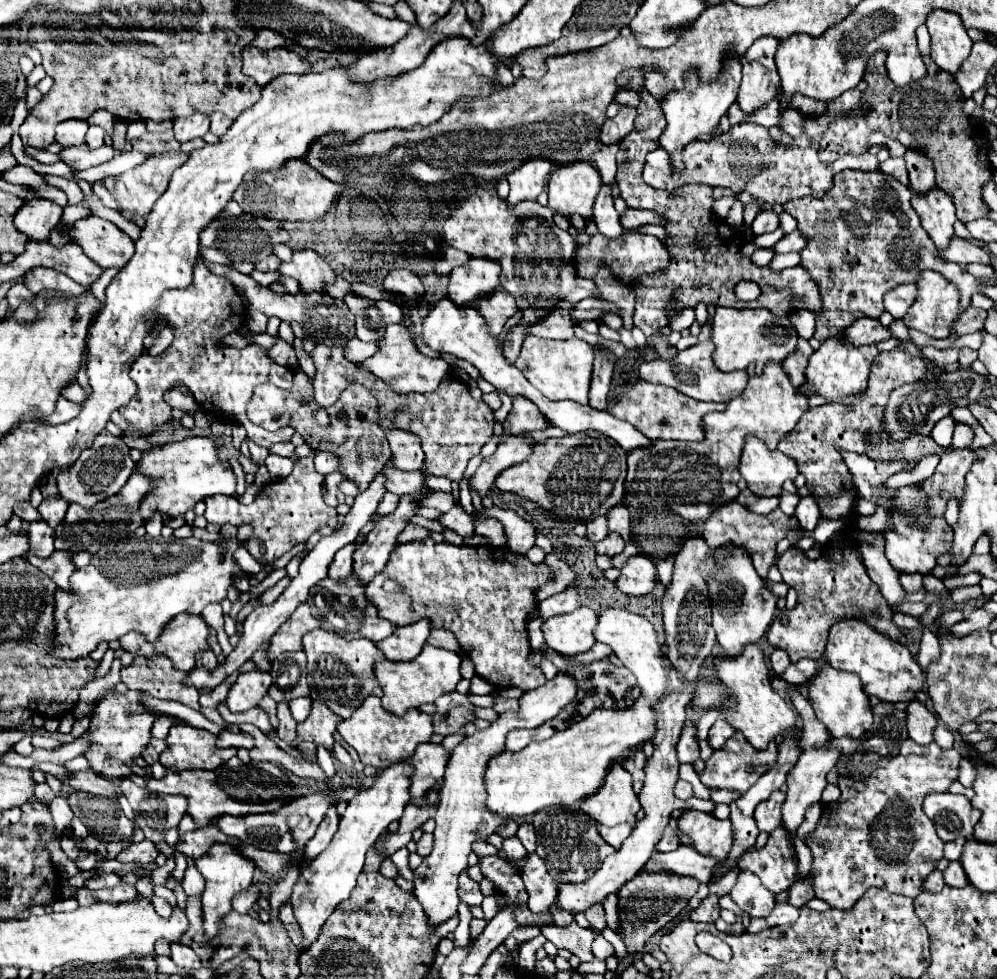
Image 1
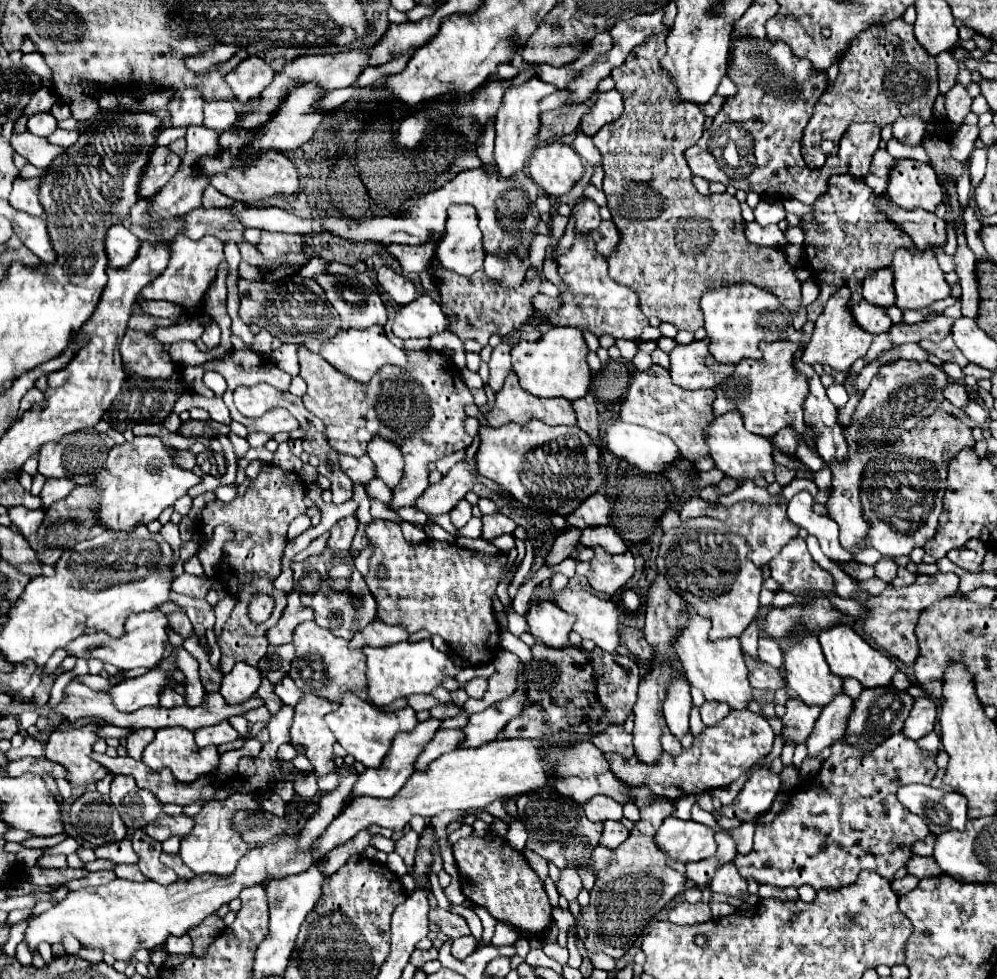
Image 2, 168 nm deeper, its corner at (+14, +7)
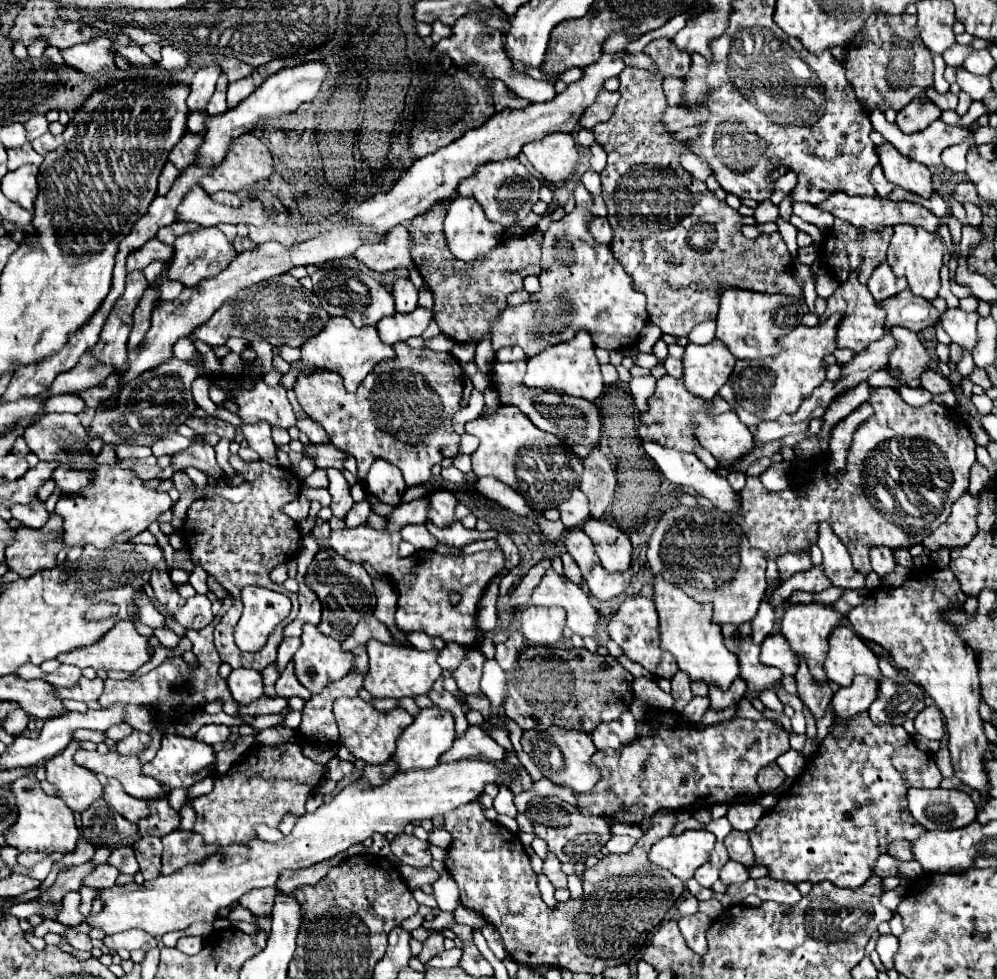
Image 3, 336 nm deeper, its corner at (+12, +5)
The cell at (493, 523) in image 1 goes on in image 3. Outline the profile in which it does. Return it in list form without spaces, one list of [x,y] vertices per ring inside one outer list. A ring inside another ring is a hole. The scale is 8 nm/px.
[[[436,491],[426,495],[428,499],[428,519],[436,523],[438,527],[446,527],[448,523],[454,523],[454,507],[456,507],[456,497],[450,491]]]

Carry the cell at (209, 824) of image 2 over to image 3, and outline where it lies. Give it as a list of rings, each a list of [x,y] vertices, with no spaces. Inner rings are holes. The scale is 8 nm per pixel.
[[[278,743],[278,745],[258,745],[252,752],[244,757],[244,761],[235,763],[222,777],[214,779],[214,789],[204,795],[190,801],[192,809],[196,811],[196,823],[192,831],[200,833],[206,843],[220,843],[222,847],[230,843],[248,843],[248,839],[254,839],[254,827],[258,823],[278,827],[284,815],[304,815],[306,813],[306,797],[320,785],[326,767],[320,763],[314,763],[312,759],[302,755],[302,747],[296,743]]]

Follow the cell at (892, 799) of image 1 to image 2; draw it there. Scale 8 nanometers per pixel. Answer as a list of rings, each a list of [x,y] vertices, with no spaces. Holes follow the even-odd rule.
[[[896,733],[886,739],[870,757],[858,757],[858,753],[850,753],[842,741],[830,747],[830,757],[822,763],[820,773],[800,787],[794,789],[790,801],[782,809],[782,813],[770,825],[758,825],[754,835],[754,847],[746,855],[736,855],[734,865],[742,877],[752,877],[760,885],[774,887],[802,887],[810,885],[816,891],[838,891],[846,885],[852,885],[862,869],[870,869],[880,877],[892,881],[896,871],[908,863],[912,857],[912,845],[924,839],[930,829],[922,821],[922,817],[912,815],[896,797],[896,791],[904,783],[926,783],[934,779],[936,767],[936,751],[926,751],[918,747],[916,741],[908,739],[904,733]]]

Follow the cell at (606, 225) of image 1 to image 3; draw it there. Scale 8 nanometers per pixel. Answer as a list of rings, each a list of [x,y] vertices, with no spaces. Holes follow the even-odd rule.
[[[578,183],[574,189],[576,209],[564,215],[560,221],[550,223],[542,241],[542,273],[540,291],[530,295],[530,301],[504,309],[490,323],[494,351],[502,347],[518,345],[526,357],[534,357],[550,345],[572,339],[580,329],[592,335],[596,347],[606,351],[618,351],[636,343],[640,331],[648,323],[646,299],[632,289],[632,279],[614,259],[608,245],[600,245],[588,235],[588,219],[592,213],[588,205],[592,195]]]

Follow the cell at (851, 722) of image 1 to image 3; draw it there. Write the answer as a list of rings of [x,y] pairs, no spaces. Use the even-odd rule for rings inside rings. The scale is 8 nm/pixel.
[[[812,601],[812,603],[792,603],[782,619],[782,635],[786,637],[786,641],[790,643],[792,651],[796,651],[796,655],[808,659],[808,667],[812,671],[812,675],[816,679],[826,679],[824,675],[824,653],[828,651],[828,635],[832,633],[834,627],[840,625],[842,621],[842,613],[838,613],[832,605],[828,603],[820,603],[820,601]]]

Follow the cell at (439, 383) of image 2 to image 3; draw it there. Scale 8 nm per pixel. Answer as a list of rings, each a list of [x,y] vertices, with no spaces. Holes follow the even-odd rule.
[[[406,343],[394,345],[396,357],[380,361],[360,383],[356,393],[348,393],[342,385],[340,375],[330,371],[312,371],[310,375],[298,375],[294,385],[298,403],[308,413],[310,419],[318,421],[330,435],[330,443],[356,457],[358,461],[358,481],[364,481],[372,461],[384,459],[402,471],[406,485],[422,485],[432,477],[432,467],[444,457],[458,455],[460,435],[452,429],[452,415],[460,409],[462,399],[462,365],[452,353],[436,353],[432,349],[412,349]]]

